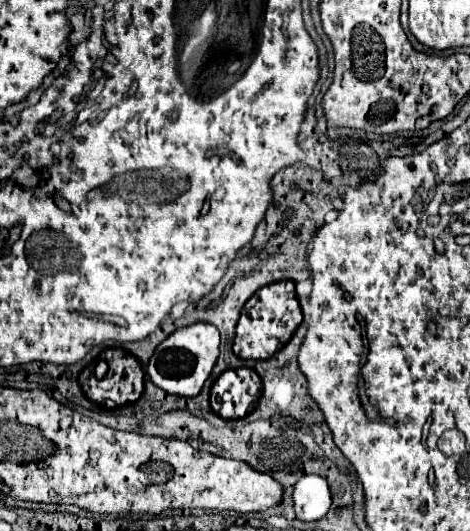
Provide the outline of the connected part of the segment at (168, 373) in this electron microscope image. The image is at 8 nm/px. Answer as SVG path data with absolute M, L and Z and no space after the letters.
M195 323L171 333L163 343L157 345L153 357L147 363L147 375L151 381L171 395L195 397L203 383L209 379L211 369L219 357L219 331L211 323Z

